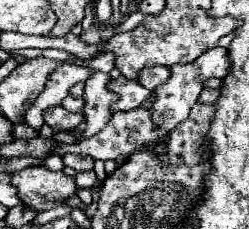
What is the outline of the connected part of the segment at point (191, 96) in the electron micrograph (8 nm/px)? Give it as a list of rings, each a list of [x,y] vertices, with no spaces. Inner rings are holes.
[[[214,47],[210,51],[206,51],[204,55],[200,55],[196,61],[192,63],[184,63],[184,65],[174,65],[170,67],[172,75],[170,79],[166,79],[162,83],[162,87],[158,87],[156,95],[158,99],[154,101],[152,109],[146,111],[146,109],[134,109],[134,111],[120,111],[120,113],[114,113],[114,117],[106,123],[106,127],[96,133],[94,137],[90,139],[80,139],[76,143],[68,143],[64,147],[56,147],[54,153],[48,153],[48,155],[60,155],[64,157],[66,153],[78,153],[78,155],[90,155],[92,159],[100,159],[100,161],[108,161],[108,159],[118,159],[120,155],[128,157],[134,149],[150,143],[150,141],[156,141],[160,137],[164,137],[166,133],[170,133],[178,123],[182,123],[192,105],[196,103],[200,91],[202,91],[202,83],[208,81],[210,77],[218,77],[222,79],[226,75],[230,67],[230,61],[226,57],[226,49],[224,47]]]

